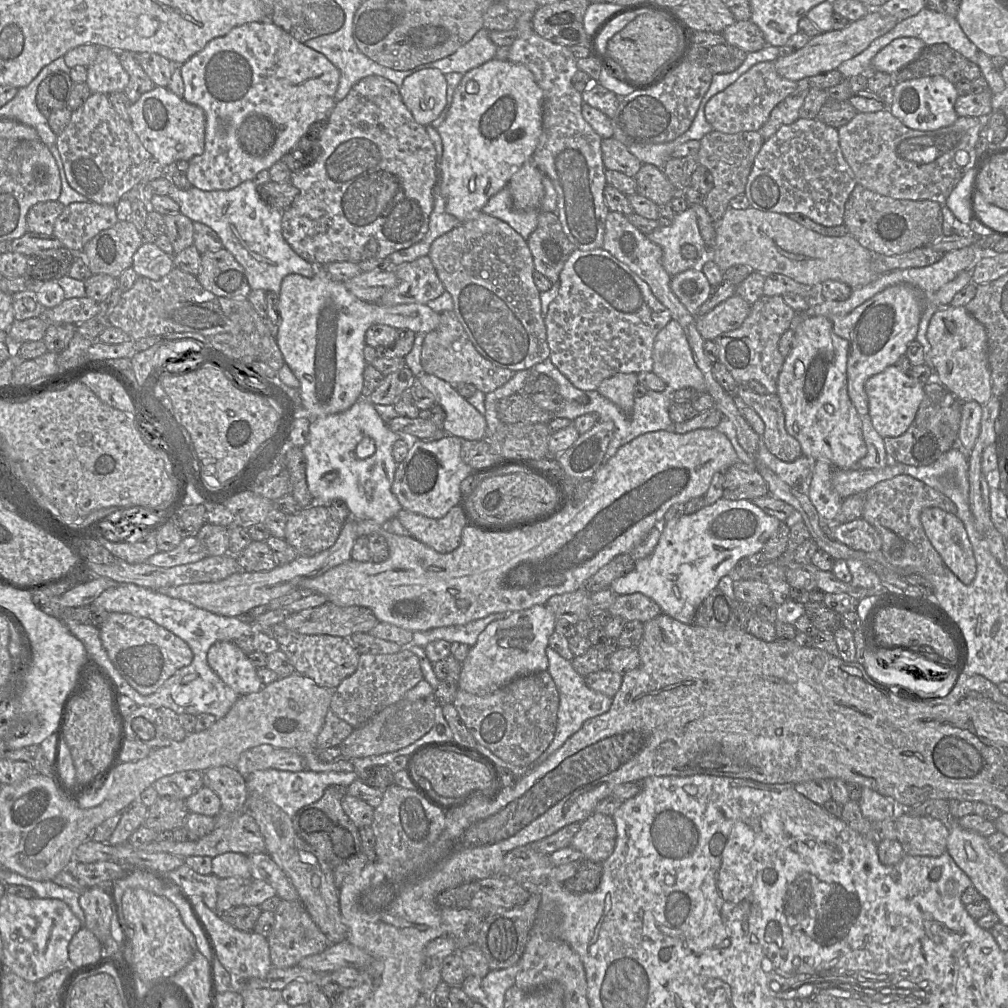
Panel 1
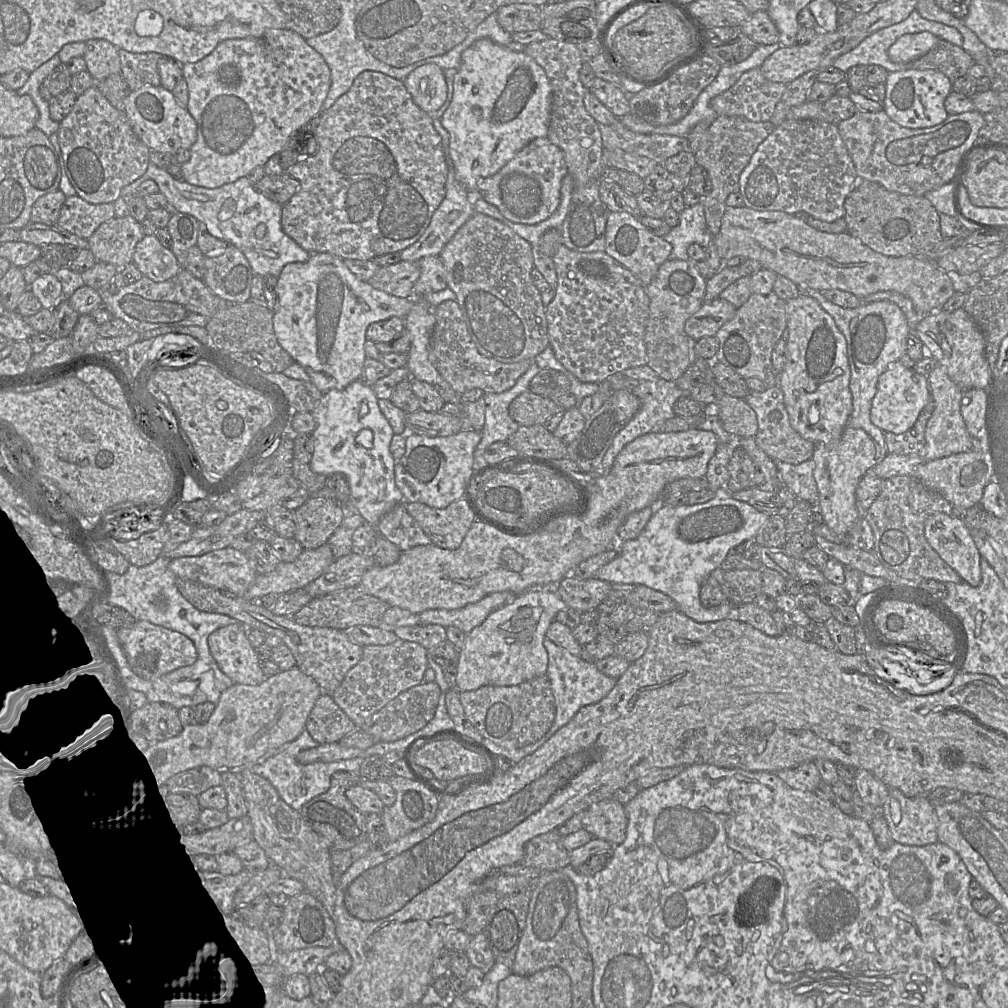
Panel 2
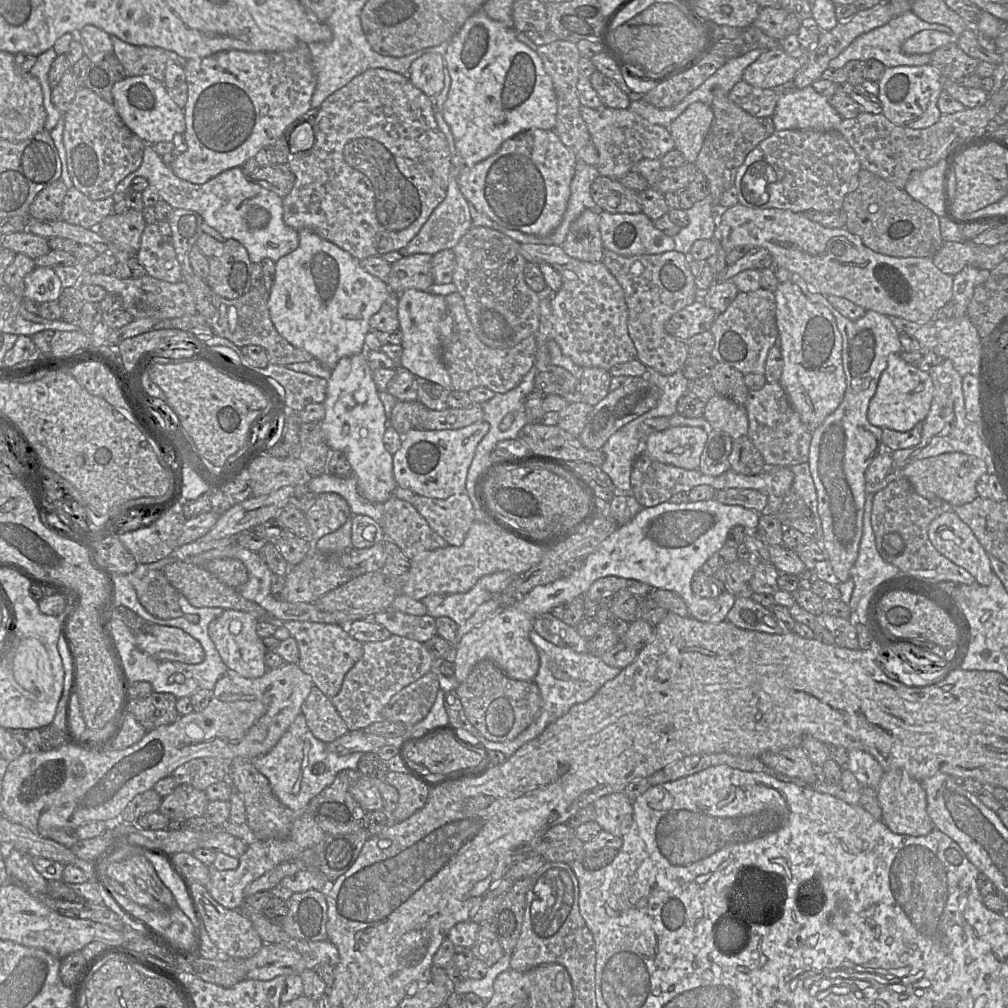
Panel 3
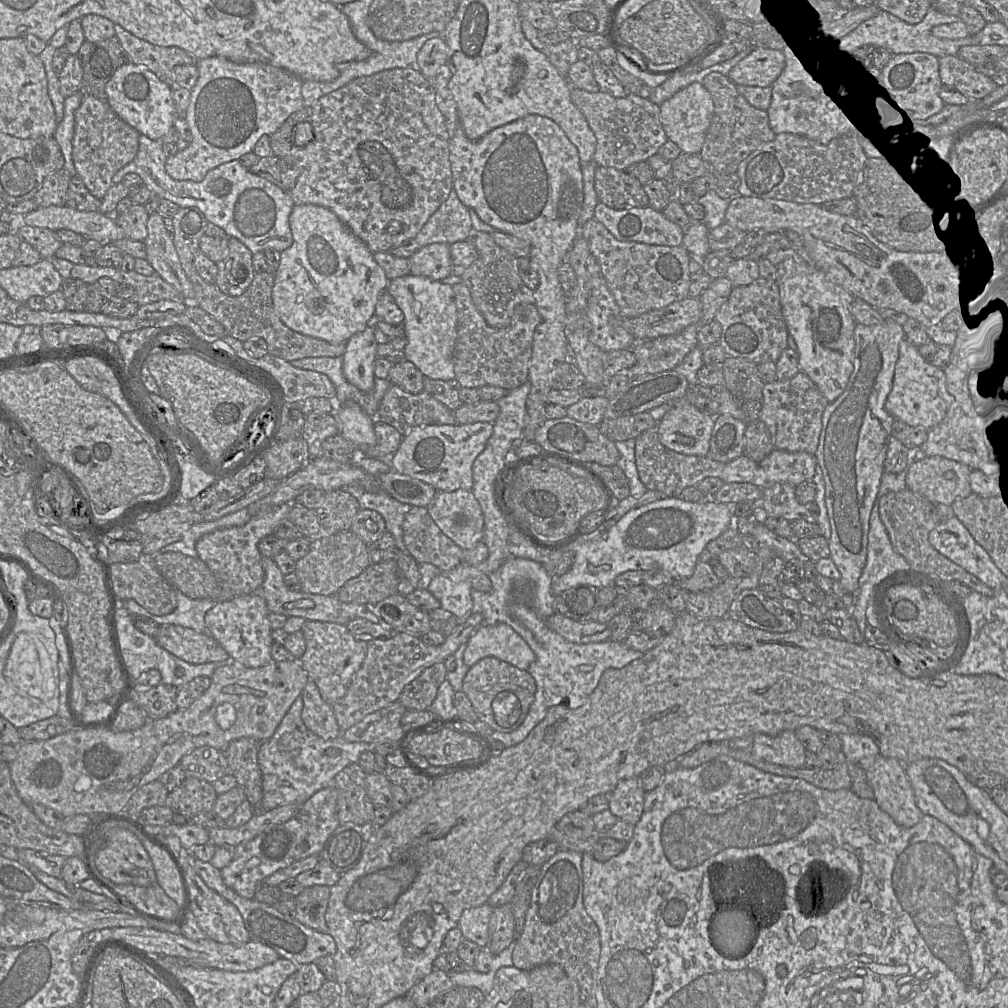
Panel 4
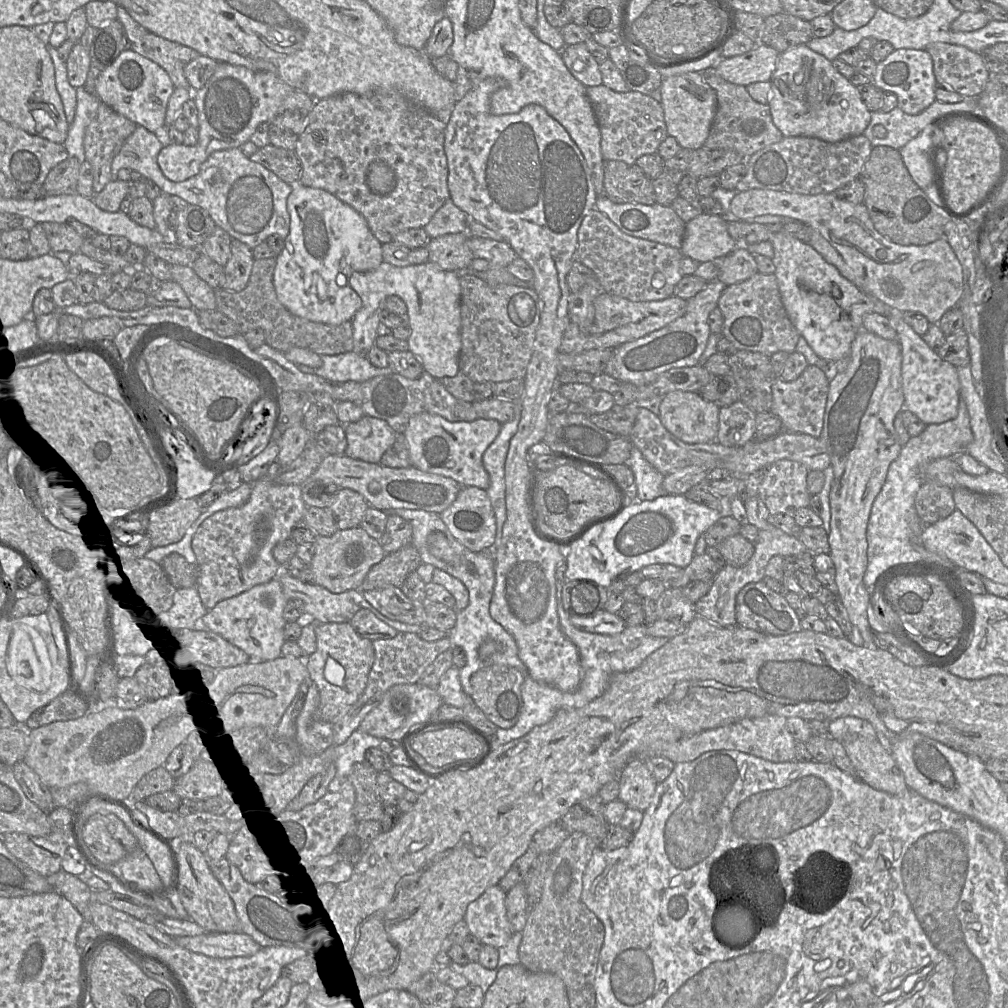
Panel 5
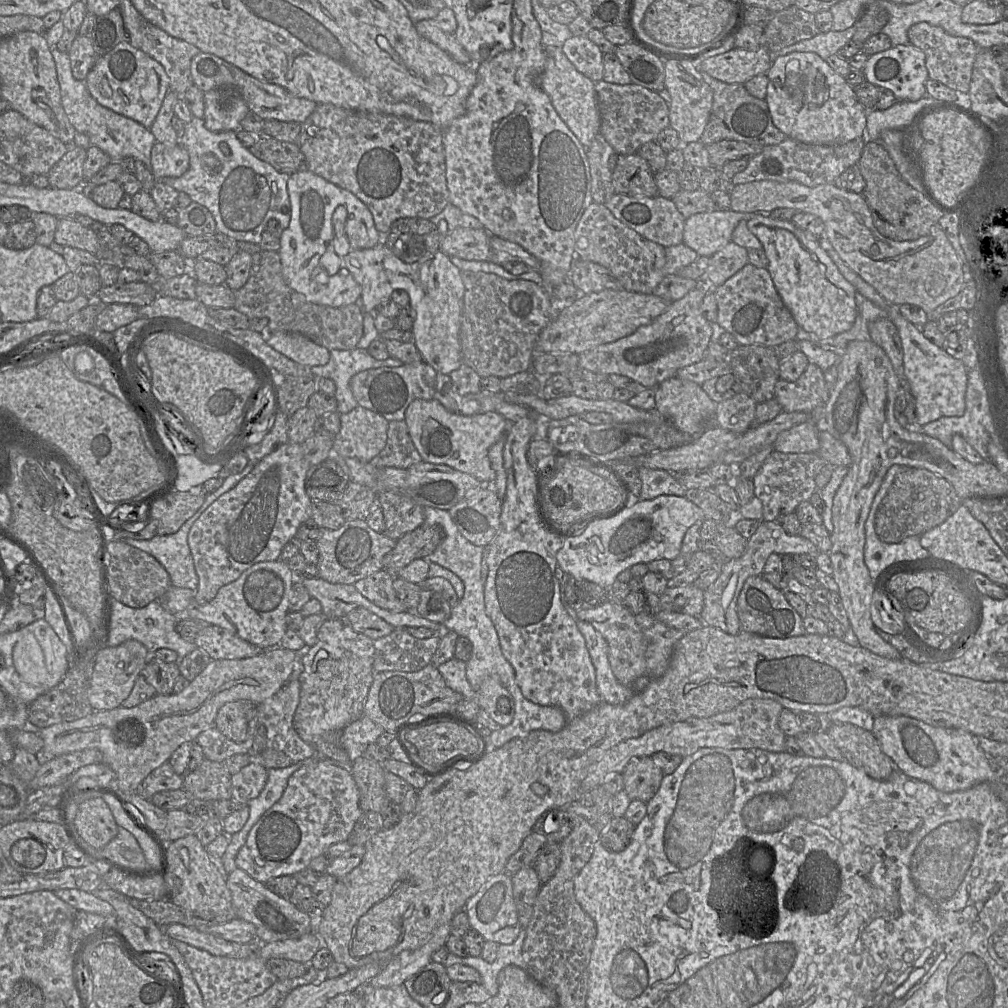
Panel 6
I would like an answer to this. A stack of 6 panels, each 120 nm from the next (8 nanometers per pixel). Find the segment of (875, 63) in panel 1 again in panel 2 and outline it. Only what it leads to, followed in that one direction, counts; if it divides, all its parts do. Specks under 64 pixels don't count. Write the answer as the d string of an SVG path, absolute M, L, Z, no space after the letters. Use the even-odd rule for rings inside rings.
M930 32L905 34L889 48L888 56L895 63L910 63L927 54L939 40Z

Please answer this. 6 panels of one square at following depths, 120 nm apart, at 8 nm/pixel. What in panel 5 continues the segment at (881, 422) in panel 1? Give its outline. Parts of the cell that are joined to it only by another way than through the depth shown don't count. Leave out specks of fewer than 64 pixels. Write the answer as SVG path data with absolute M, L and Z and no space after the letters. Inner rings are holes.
M890 314L890 324L898 334L901 348L901 378L904 395L904 409L911 411L923 423L940 424L954 419L958 414L960 381L957 367L940 358L909 326L902 315Z

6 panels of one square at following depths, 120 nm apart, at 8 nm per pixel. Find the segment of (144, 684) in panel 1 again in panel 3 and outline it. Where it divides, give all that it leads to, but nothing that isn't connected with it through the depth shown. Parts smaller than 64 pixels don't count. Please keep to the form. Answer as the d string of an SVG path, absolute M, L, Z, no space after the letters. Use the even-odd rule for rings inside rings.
M146 623L134 633L137 647L162 661L199 664L205 652L198 640L180 628Z

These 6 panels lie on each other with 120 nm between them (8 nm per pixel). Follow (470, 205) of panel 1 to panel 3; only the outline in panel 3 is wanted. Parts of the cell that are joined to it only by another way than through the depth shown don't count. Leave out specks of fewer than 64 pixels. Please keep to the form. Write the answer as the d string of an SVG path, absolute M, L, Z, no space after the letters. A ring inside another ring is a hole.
M483 10L467 19L448 42L444 61L451 78L442 115L453 135L463 166L473 166L493 155L507 139L530 129L553 130L557 99L551 77L536 51L517 38L513 28L489 18Z

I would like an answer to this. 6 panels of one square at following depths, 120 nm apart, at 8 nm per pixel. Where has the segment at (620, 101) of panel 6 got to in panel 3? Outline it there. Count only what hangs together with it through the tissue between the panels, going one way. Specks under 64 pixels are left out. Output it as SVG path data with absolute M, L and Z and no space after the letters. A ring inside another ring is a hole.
M581 105L581 115L588 128L591 140L598 152L595 168L600 175L612 179L631 171L634 164L642 159L660 160L675 148L675 142L667 127L652 124L634 112L626 109L603 107L592 109Z

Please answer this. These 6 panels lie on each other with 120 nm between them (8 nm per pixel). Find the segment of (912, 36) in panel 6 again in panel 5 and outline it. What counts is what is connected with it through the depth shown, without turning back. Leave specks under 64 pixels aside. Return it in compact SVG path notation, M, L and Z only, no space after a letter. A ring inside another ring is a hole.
M943 42L931 43L926 51L933 61L936 81L965 98L978 98L991 78L984 57L964 46Z

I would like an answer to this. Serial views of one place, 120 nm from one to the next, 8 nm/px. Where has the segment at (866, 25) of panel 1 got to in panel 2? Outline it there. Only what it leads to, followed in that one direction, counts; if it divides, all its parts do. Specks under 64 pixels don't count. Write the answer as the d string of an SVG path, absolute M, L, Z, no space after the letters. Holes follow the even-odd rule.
M838 31L818 32L816 37L805 44L795 44L793 46L780 46L761 64L760 70L766 79L772 82L789 84L806 72L817 68L820 65L821 56L831 45L841 39Z

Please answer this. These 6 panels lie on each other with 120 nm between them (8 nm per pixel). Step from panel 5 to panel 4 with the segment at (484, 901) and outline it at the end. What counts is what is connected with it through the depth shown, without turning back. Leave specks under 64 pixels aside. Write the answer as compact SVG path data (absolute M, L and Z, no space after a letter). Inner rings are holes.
M488 903L464 910L458 924L463 937L476 943L481 949L487 949L492 913L493 908Z

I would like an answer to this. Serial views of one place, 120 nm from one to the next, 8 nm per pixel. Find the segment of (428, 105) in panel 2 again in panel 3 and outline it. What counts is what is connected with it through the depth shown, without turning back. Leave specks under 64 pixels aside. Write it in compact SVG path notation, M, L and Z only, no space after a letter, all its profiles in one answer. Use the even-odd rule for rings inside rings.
M426 52L412 62L407 76L416 88L428 97L433 98L443 89L443 73L443 55L436 52Z

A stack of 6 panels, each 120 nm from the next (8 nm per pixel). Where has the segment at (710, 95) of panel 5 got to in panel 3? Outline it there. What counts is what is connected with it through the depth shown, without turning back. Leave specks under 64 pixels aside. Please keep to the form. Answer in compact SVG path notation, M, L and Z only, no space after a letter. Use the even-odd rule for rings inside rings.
M702 102L690 104L685 111L669 125L675 148L687 162L696 162L714 119L713 109Z

